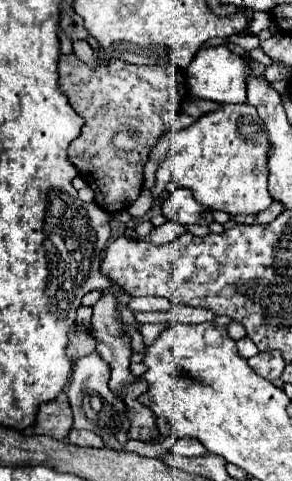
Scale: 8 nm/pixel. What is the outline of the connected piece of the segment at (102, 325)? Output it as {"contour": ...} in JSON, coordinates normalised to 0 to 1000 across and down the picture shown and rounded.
{"contour":[[[353,605],[353,617],[318,634],[312,676],[325,680],[325,696],[339,705],[332,734],[380,763],[373,809],[414,830],[421,809],[462,792],[442,771],[442,742],[455,730],[442,721],[442,705],[421,701],[421,684],[401,672],[401,622],[373,605]]]}

